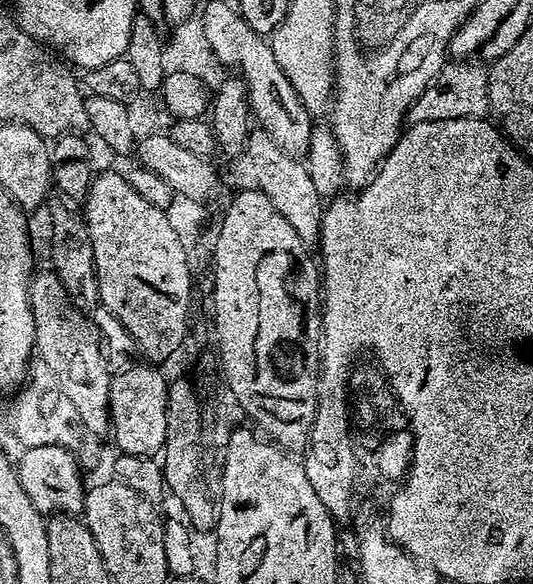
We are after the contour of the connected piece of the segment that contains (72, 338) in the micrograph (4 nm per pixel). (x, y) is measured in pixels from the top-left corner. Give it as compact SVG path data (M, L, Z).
M38 271L29 282L31 314L35 320L35 352L38 357L41 355L40 363L60 383L68 400L83 418L84 425L91 430L91 434L101 438L111 428L109 418L111 371L109 372L108 366L105 365L107 357L90 317L79 311L67 299L67 290L63 290L63 282L59 282L56 271L48 271Z

